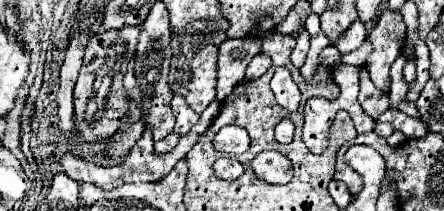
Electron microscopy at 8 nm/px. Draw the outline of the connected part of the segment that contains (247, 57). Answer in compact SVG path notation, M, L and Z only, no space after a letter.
M227 39L217 57L217 101L223 101L243 81L247 63L261 53L259 39Z

